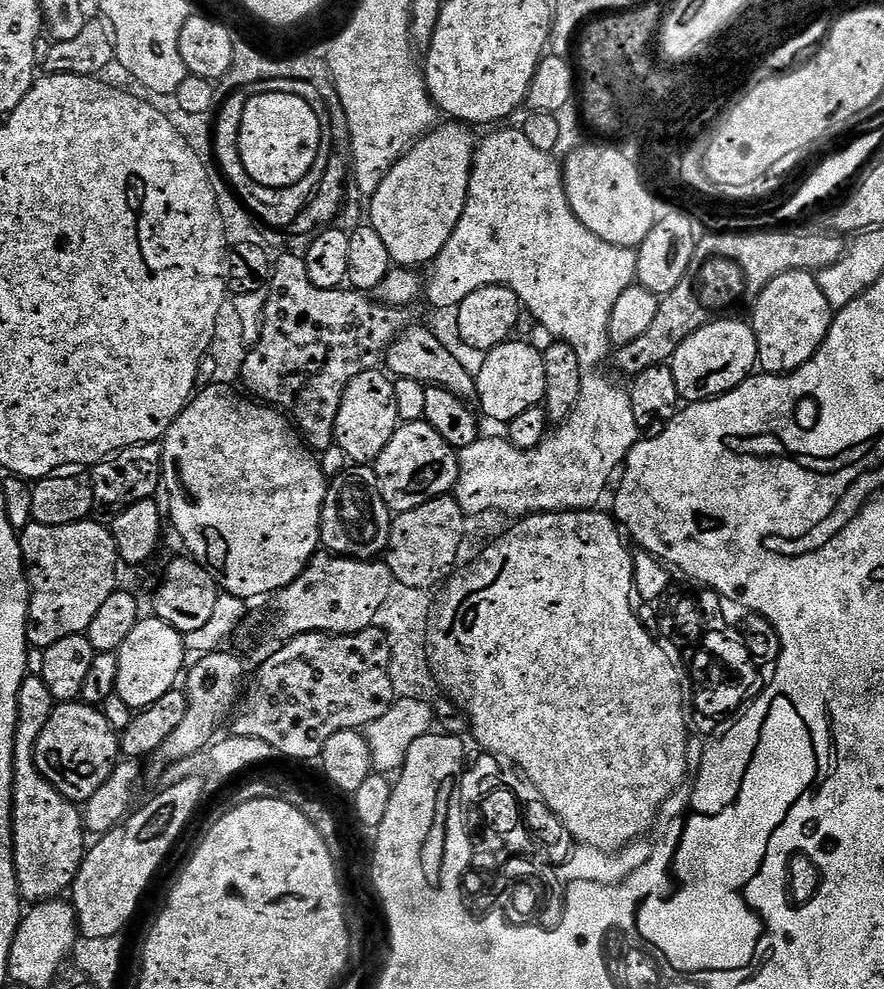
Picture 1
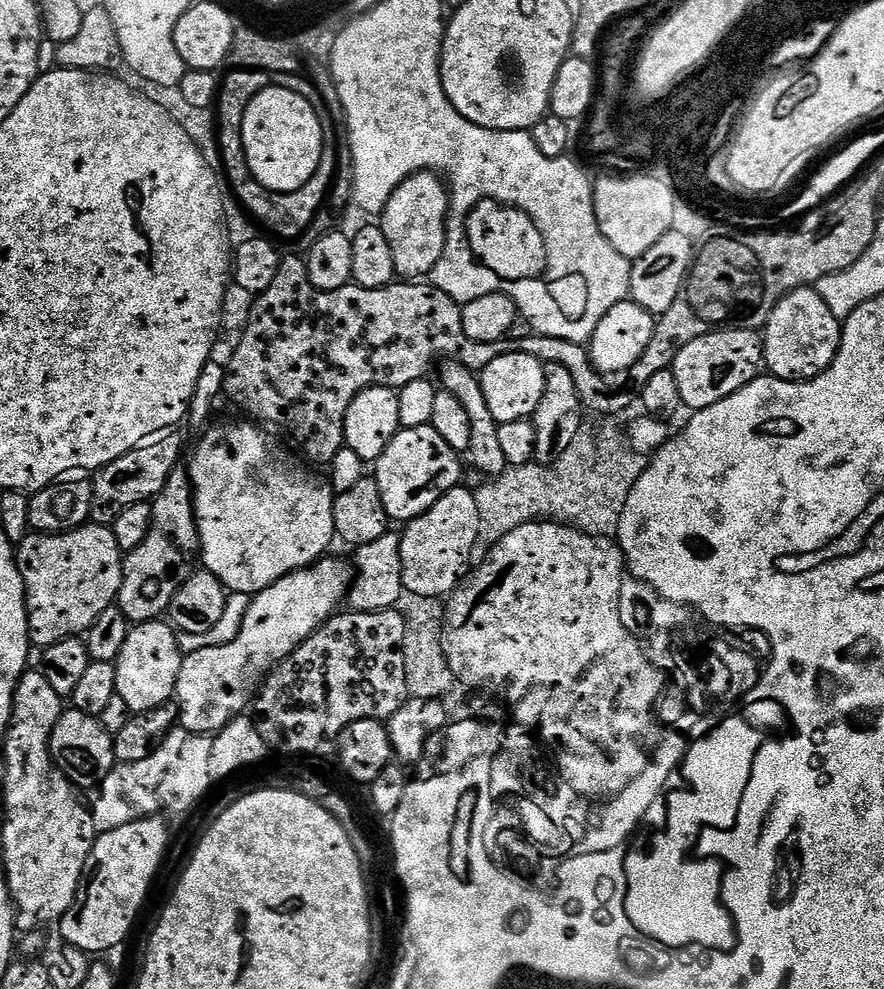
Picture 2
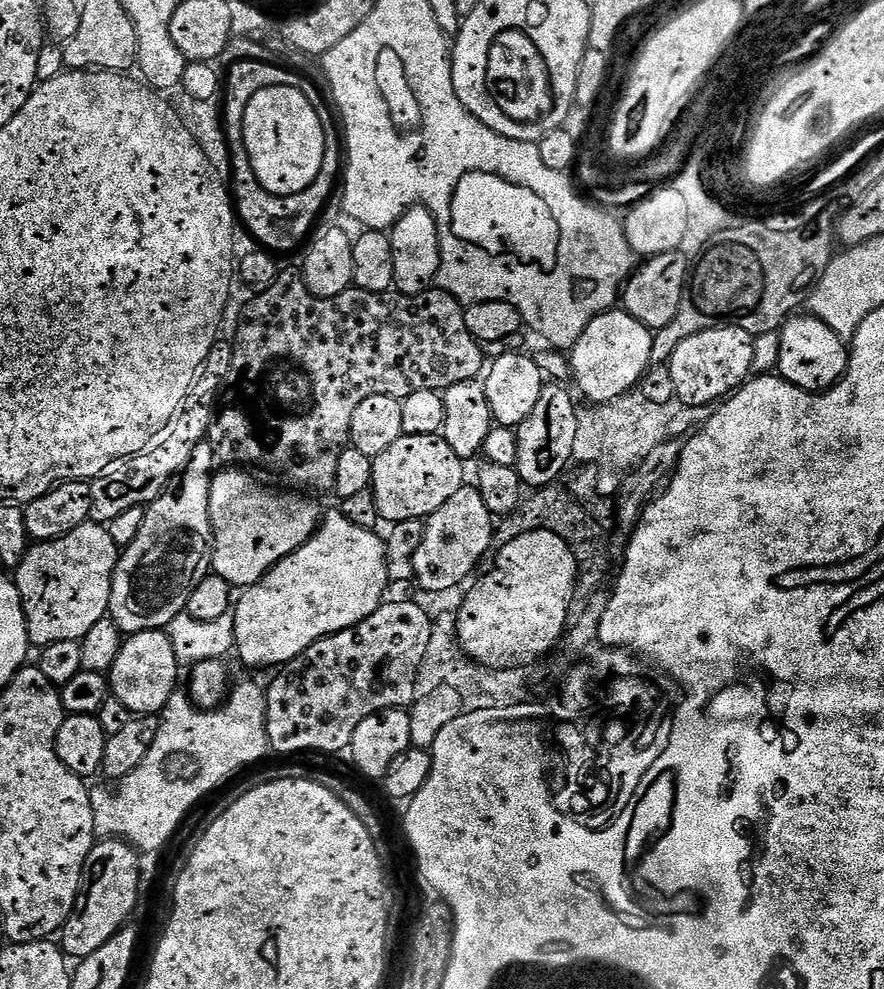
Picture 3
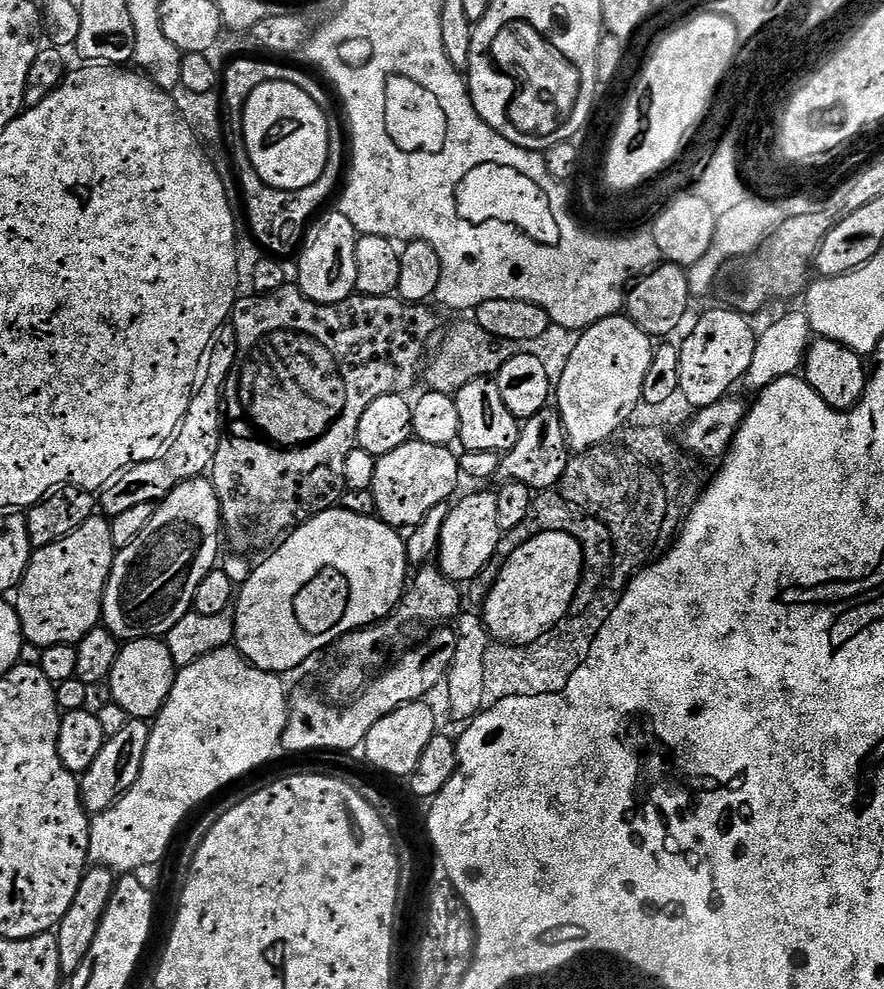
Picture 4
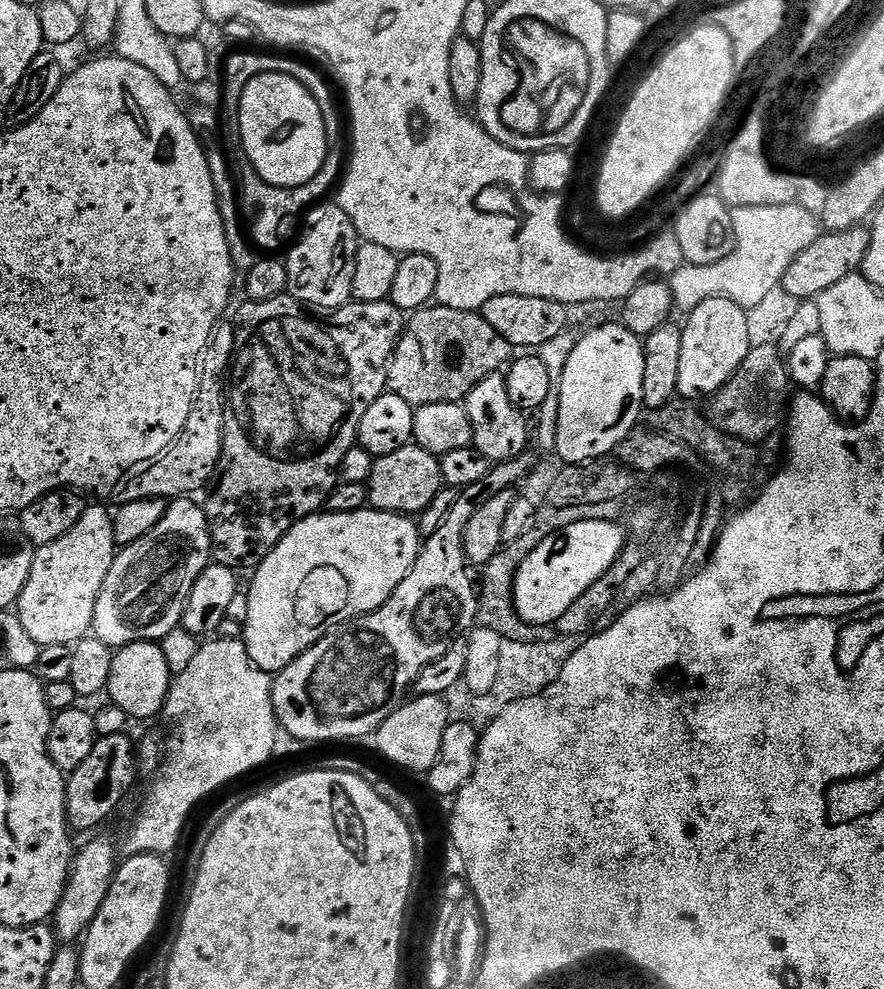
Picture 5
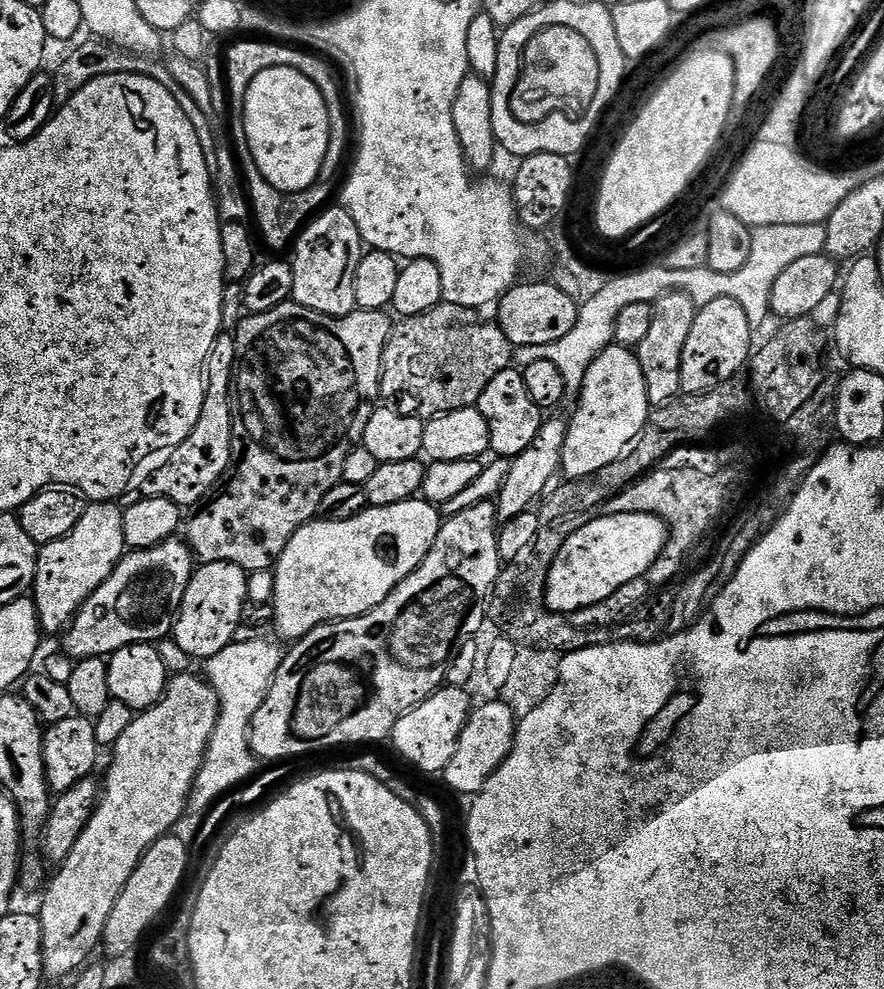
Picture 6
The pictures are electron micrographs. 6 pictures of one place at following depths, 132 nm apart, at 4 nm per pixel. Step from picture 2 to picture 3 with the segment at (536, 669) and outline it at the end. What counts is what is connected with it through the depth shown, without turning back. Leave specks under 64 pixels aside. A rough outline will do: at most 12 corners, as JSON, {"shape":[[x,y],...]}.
{"shape":[[522,534],[454,616],[468,660],[539,661],[572,591],[571,546]]}

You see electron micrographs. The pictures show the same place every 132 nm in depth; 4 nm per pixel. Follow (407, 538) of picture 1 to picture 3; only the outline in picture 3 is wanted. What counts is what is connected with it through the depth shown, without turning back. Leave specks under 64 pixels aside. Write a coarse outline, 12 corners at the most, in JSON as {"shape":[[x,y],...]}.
{"shape":[[479,487],[427,517],[414,556],[426,592],[463,585],[493,547]]}

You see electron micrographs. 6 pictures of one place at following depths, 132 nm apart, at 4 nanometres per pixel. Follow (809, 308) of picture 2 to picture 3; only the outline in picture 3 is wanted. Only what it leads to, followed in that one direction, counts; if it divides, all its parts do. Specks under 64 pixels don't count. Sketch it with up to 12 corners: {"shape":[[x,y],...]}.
{"shape":[[796,314],[780,329],[779,375],[826,392],[850,348],[826,322]]}

